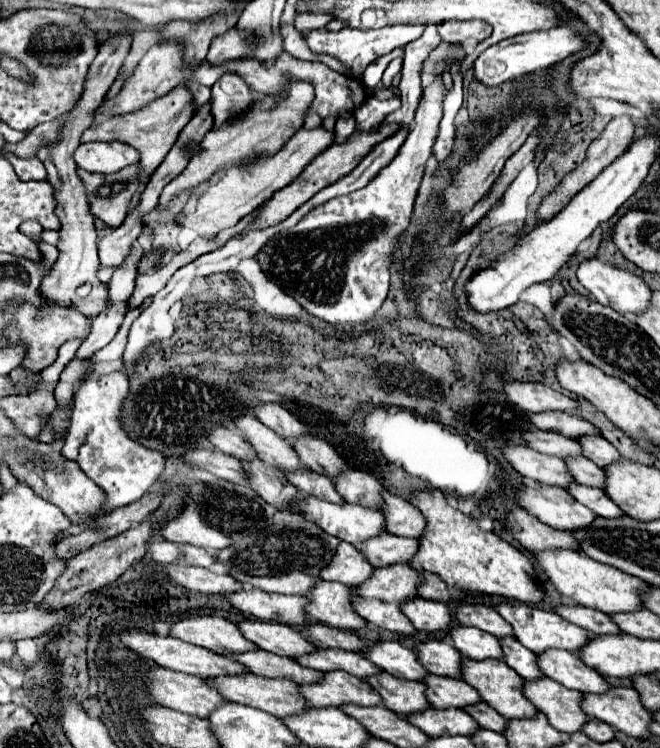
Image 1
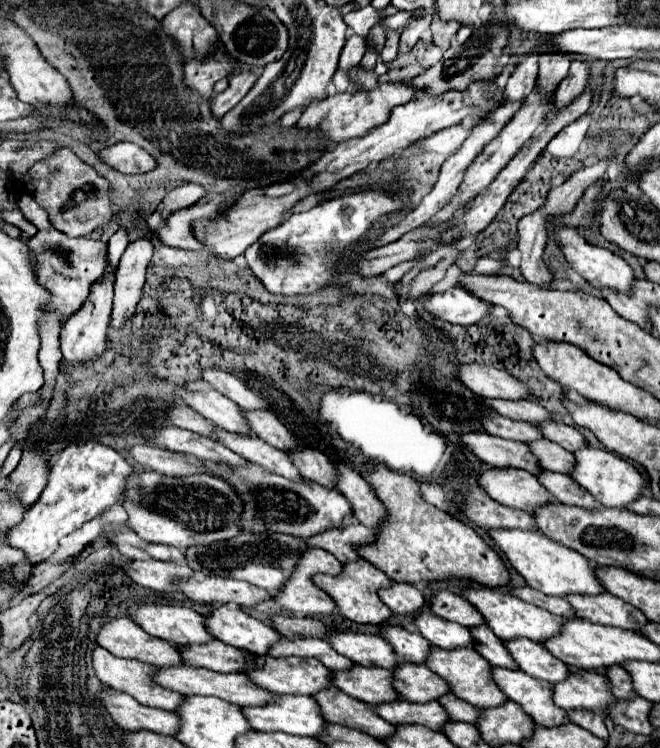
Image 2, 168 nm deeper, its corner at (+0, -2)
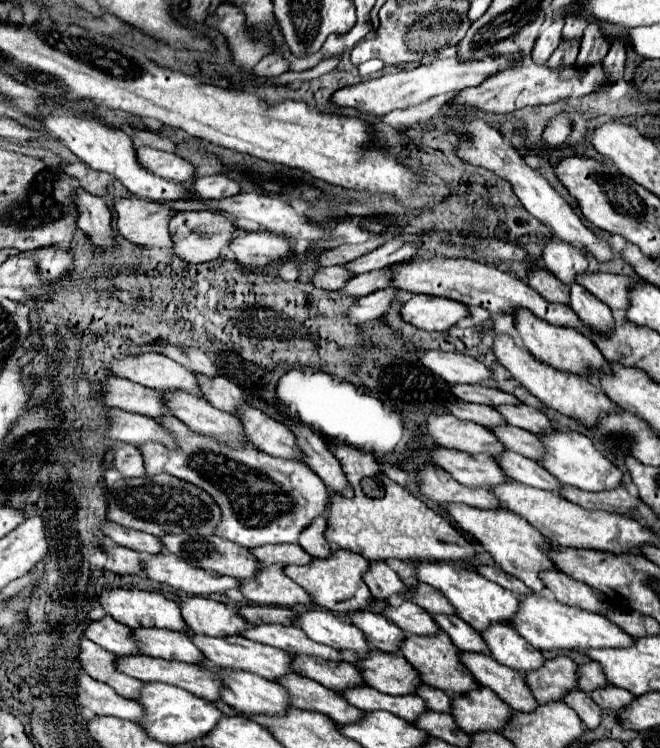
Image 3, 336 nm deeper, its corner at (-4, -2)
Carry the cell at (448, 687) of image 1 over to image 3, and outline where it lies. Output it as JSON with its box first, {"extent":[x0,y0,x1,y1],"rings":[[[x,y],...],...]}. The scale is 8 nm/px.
{"extent":[359,650,423,696],"rings":[[[371,650],[367,660],[359,660],[359,670],[363,672],[363,680],[367,686],[391,694],[391,696],[407,696],[415,694],[423,684],[419,672],[403,660],[403,656],[387,656],[385,652]]]}

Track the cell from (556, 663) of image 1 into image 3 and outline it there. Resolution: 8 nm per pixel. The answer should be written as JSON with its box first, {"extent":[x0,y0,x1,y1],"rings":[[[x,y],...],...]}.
{"extent":[483,624,545,672],"rings":[[[493,624],[483,632],[483,638],[487,640],[491,648],[491,656],[519,672],[531,672],[545,664],[545,656],[541,650],[533,648],[515,628],[505,624]]]}

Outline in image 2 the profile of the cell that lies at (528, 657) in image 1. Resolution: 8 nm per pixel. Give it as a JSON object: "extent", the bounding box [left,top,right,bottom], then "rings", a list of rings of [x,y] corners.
{"extent":[469,626,517,670],"rings":[[[479,626],[479,628],[469,628],[471,636],[475,636],[475,650],[491,664],[491,666],[503,666],[503,668],[511,668],[517,670],[515,660],[509,656],[507,648],[503,646],[503,642],[491,632],[489,626]]]}

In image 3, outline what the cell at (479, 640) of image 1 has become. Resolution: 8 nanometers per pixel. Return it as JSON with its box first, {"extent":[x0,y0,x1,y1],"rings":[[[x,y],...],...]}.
{"extent":[383,600,441,636],"rings":[[[405,600],[401,606],[389,606],[383,614],[393,624],[403,628],[403,632],[409,632],[409,634],[433,636],[433,634],[441,632],[435,618],[429,612],[425,612],[421,606],[413,604],[411,600]]]}

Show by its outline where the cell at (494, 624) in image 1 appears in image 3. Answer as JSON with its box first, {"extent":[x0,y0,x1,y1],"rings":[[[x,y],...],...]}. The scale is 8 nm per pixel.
{"extent":[413,584,457,614],"rings":[[[419,584],[413,590],[413,600],[419,602],[419,606],[431,614],[457,614],[457,610],[451,606],[451,602],[443,594],[439,594],[437,588],[433,588],[429,584]]]}

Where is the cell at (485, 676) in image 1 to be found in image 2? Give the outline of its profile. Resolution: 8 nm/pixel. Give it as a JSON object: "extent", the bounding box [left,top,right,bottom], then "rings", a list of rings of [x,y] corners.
{"extent":[425,646,507,708],"rings":[[[431,646],[431,656],[427,656],[425,666],[433,670],[437,676],[441,676],[457,698],[463,698],[475,708],[495,708],[507,700],[507,696],[497,688],[497,684],[491,678],[491,664],[485,658],[481,658],[473,648],[445,650],[445,648]]]}

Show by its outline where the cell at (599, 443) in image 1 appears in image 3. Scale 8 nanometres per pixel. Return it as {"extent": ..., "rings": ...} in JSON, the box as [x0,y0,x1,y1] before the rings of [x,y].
{"extent":[499,404,557,434],"rings":[[[527,404],[521,406],[507,406],[499,410],[503,414],[503,418],[507,420],[507,424],[529,430],[533,434],[551,434],[557,428],[551,424],[551,420],[537,408],[531,408]]]}

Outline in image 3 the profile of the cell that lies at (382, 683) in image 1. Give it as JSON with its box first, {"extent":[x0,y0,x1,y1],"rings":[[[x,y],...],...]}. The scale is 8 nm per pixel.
{"extent":[299,656,365,692],"rings":[[[299,656],[299,668],[303,668],[303,672],[307,672],[307,678],[311,678],[335,692],[365,686],[361,670],[349,662],[329,662],[329,660],[321,660],[321,658]]]}

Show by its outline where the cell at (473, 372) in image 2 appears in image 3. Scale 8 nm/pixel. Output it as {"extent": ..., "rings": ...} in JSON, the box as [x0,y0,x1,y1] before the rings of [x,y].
{"extent":[419,350,493,386],"rings":[[[425,350],[425,352],[419,352],[419,360],[451,386],[455,384],[487,386],[489,382],[493,382],[493,372],[487,366],[459,352]]]}

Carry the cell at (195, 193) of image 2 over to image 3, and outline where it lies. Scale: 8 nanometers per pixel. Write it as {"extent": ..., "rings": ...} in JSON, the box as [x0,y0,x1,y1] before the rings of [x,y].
{"extent":[193,174,239,200],"rings":[[[223,174],[217,176],[205,176],[197,178],[193,182],[193,192],[201,200],[223,200],[227,196],[233,196],[239,192],[239,184]]]}

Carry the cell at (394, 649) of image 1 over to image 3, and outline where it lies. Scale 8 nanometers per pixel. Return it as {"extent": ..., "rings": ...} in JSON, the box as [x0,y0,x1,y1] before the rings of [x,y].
{"extent":[297,612,371,658],"rings":[[[303,612],[297,620],[297,626],[303,628],[303,632],[319,644],[327,644],[337,650],[351,650],[359,658],[365,658],[371,652],[367,636],[351,622],[339,620],[339,616],[333,612]]]}

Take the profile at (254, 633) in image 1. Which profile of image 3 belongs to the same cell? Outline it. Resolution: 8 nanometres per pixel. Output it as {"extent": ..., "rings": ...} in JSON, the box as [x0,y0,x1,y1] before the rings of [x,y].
{"extent":[181,596,251,636],"rings":[[[193,596],[183,600],[181,604],[183,618],[191,624],[195,634],[205,636],[239,636],[241,632],[249,630],[251,624],[233,608],[223,602],[215,602],[211,598]]]}

